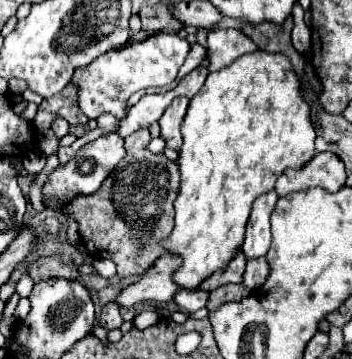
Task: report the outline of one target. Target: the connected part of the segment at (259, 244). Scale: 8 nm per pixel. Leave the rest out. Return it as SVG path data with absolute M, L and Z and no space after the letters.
M272 189L268 193L260 195L252 205L252 213L250 213L248 227L246 227L246 239L242 243L242 251L248 259L266 255L266 251L270 247L270 241L272 241L270 215L274 211L276 201L278 201L278 195Z

